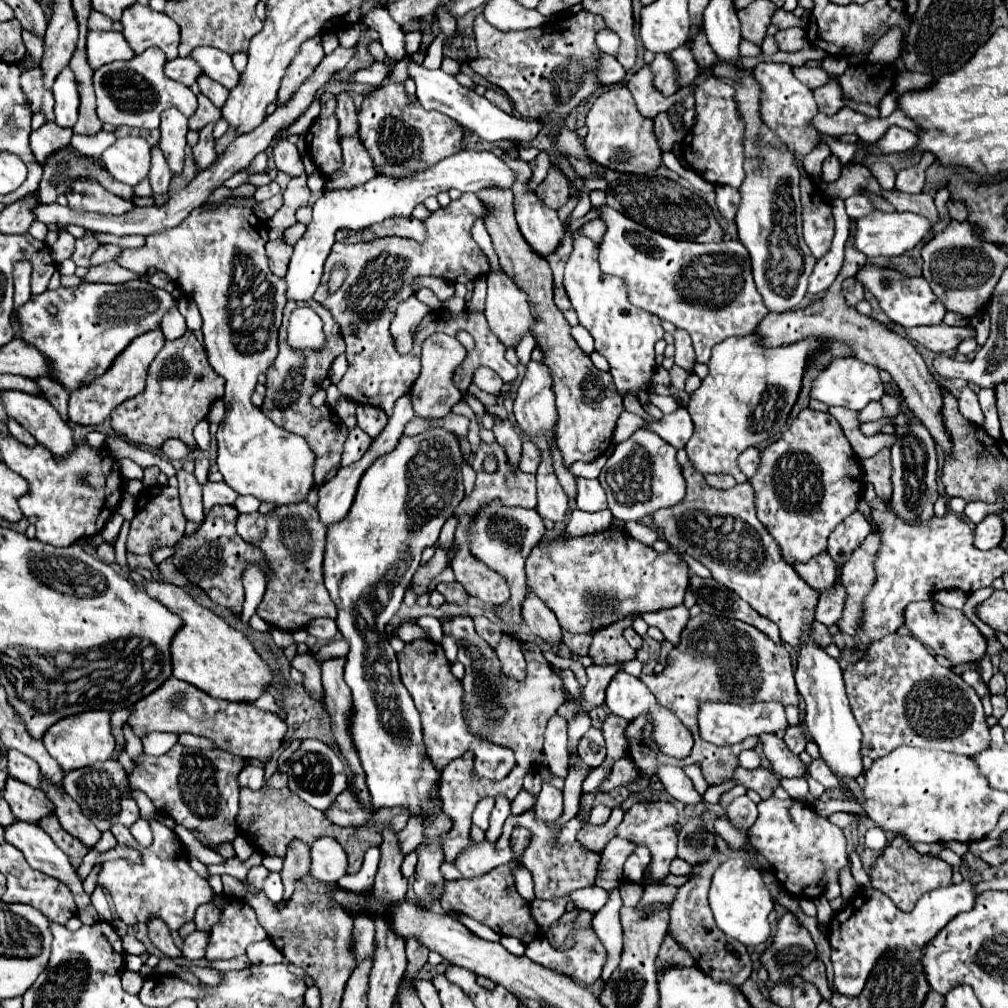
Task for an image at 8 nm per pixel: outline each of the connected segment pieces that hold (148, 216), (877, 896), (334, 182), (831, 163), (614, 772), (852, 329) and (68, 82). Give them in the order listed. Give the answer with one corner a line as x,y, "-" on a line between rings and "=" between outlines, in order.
339,45
331,55
325,55
323,61
321,61
321,65
319,65
319,69
317,69
317,73
313,73
313,77
311,77
309,81
305,81
305,85
301,85
301,89
293,95
293,101
285,103
283,107
277,107
275,113
271,113
269,117
265,117
265,121
263,121
257,129
253,129
253,131
249,131
249,133
245,133
245,135
239,135
239,137
215,159
213,165
209,165
203,173
199,173
199,175
195,177
195,181
191,181
189,187
185,187
181,193
177,193
177,197
171,197
165,205
161,205
161,207
159,207
159,205
153,205
153,207
135,207
135,209
131,209
129,213
123,213
123,215
101,215
101,213
79,213
79,211
75,211
75,209
69,209
69,207
59,205
59,203
51,203
51,205
41,205
41,203
39,203
39,205
33,209
35,219
41,221
41,223
45,223
45,225
49,225
49,223
57,223
57,225
81,225
81,227
91,229
91,231
103,231
103,233
113,233
113,235
153,235
153,233
165,231
165,229
169,229
169,227
173,227
173,225
179,225
193,209
201,207
201,205
207,201
207,197
209,197
217,187
221,187
221,185
223,185
229,177
233,177
237,171
245,169
245,167
253,161
253,157
255,157
257,153
265,151
265,149
271,145
271,141
273,141
273,137
275,137
277,131
281,131
285,125
289,125
289,123
293,123
297,117
301,117
301,115
307,111
307,107
311,105
313,93
315,93
319,87
323,87
323,85
327,83
327,79
329,79
331,73
341,71
341,69
347,65
347,61
353,57
353,53
355,53
355,49
345,49
345,47
=
961,881
959,885
941,887
925,893
913,911
903,913
895,903
881,891
869,887
861,889
855,899
851,899
839,913
837,921
829,923
829,943
833,961
833,987
837,993
857,997
877,961
895,949
919,951
923,949
955,915
969,911
975,905
975,893
971,881
=
357,135
345,137
341,145
343,145
343,165
331,177
325,179
323,193
331,193
335,189
361,187
377,175
=
829,155
823,163
823,179
825,181
835,181
841,175
841,163
835,155
=
623,757
623,759
619,759
619,761
613,763
611,773
609,773
609,777
601,783
599,791
611,791
611,789
617,787
617,785
635,783
639,777
641,777
641,775
639,775
637,767
633,765
633,761
631,761
629,757
=
851,219
851,233
849,233
849,239
847,239
847,245
845,245
843,269
841,269
839,277
835,279
835,283
829,287
827,295
821,301
815,301
813,305
809,305
805,309
795,309
795,311
781,313
781,315
775,315
775,313
765,315
755,329
755,333
759,335
759,345
765,345
767,349
771,349
771,347
797,343
797,341
803,341
803,339
809,339
809,337
817,337
817,339
823,339
823,341
847,343
853,349
857,359
871,363
879,369
885,369
893,377
893,381
901,389
901,397
903,397
905,405
921,419
921,423
929,429
929,433
941,445
941,449
945,453
949,453
951,441
949,441
949,435
947,435
945,425
943,425
941,415
939,415
941,389
939,389
939,385
935,385
935,379
929,373
923,357
917,353
917,349
913,347
913,343
909,339
901,337
899,333
895,333
891,329
885,329
885,325
881,325
873,317
859,315
857,309
845,305
845,297
841,295
841,283
847,277
853,277
857,273
857,269
861,269
867,263
867,255
861,253
855,247
853,229
855,229
855,219
=
67,67
57,75
53,89
51,89
55,95
55,123
61,127
73,127
77,123
79,93
73,81
75,81
75,75

